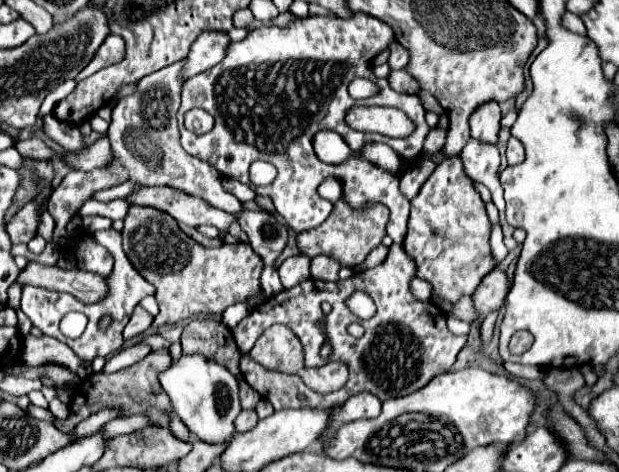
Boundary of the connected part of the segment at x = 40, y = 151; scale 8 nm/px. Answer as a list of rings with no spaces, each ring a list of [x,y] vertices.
[[[29,138],[29,140],[17,140],[17,152],[23,158],[29,160],[49,160],[53,156],[53,152],[45,146],[43,140],[39,138]]]

